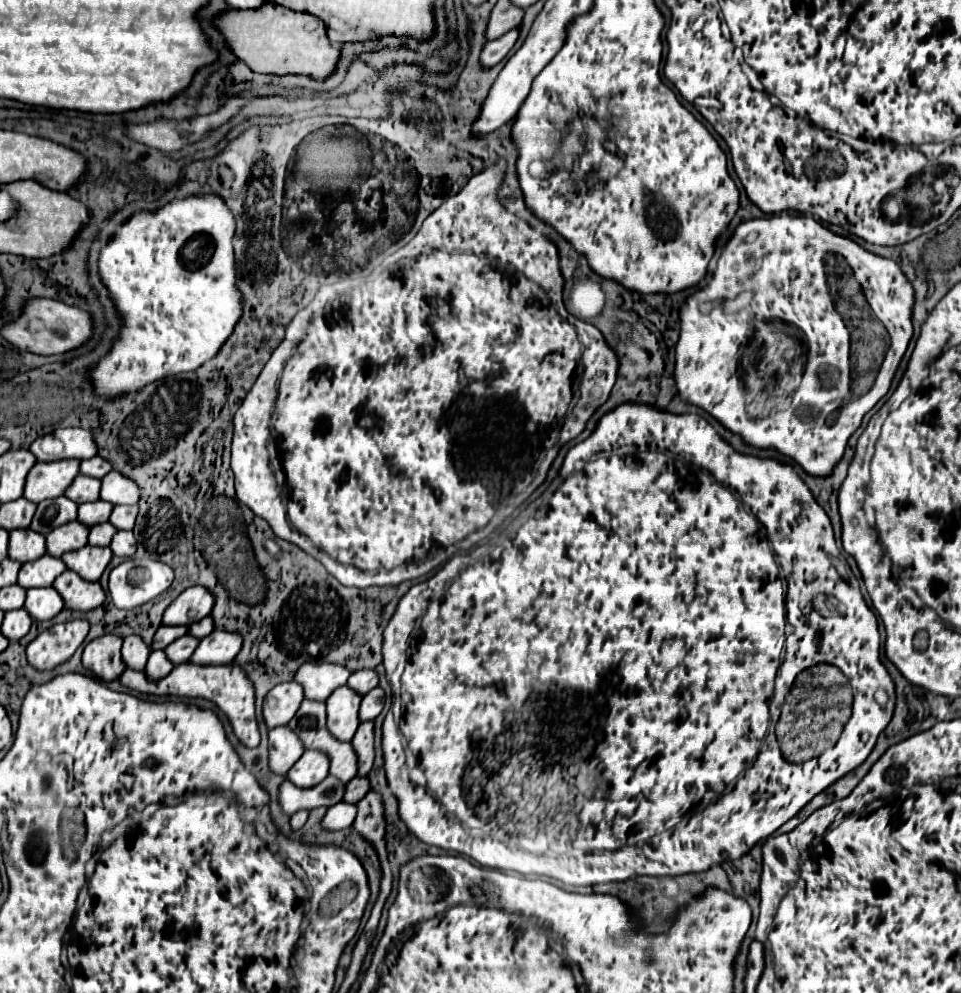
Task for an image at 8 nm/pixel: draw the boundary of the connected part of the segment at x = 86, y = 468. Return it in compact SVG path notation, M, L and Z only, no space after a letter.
M99 455L81 461L81 473L83 473L83 475L89 475L89 477L97 477L97 479L101 479L101 477L105 477L111 469L113 469L111 463L109 463L107 459L99 457Z

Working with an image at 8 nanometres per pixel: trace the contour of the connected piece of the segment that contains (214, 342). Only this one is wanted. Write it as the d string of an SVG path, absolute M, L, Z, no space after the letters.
M201 195L201 197L187 197L187 199L179 199L173 201L169 205L165 205L163 209L155 211L155 213L137 213L133 219L129 219L111 239L111 243L103 249L101 253L101 279L103 283L109 287L113 301L117 303L119 311L123 313L125 319L125 327L122 327L118 339L114 342L109 355L105 359L101 359L98 363L90 368L91 381L95 385L95 391L99 397L103 399L111 399L117 395L125 395L131 393L133 389L141 389L157 379L163 379L167 375L175 375L175 373L183 373L183 371L195 371L197 367L201 367L207 359L215 357L221 349L221 345L227 341L227 337L231 335L235 323L241 317L241 303L243 297L239 293L239 289L235 287L235 259L233 259L233 245L231 239L235 235L235 221L231 217L229 207L223 203L221 197L215 195Z

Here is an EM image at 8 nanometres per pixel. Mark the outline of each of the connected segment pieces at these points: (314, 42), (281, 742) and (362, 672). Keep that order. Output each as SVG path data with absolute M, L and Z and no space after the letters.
M267 3L255 11L227 11L215 21L215 25L225 35L233 53L255 73L271 73L279 77L307 75L315 81L325 81L333 75L341 57L341 49L331 45L327 27L321 19L275 3Z
M287 725L269 731L269 767L273 773L285 775L303 753L303 741L299 741L299 735Z
M359 669L349 677L347 685L351 689L359 691L361 695L365 695L365 693L369 693L371 689L375 689L379 685L379 675L375 673L375 669Z

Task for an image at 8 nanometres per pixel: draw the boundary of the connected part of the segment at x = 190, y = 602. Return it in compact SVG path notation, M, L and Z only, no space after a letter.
M201 585L185 589L165 611L163 625L191 625L211 613L215 597Z

